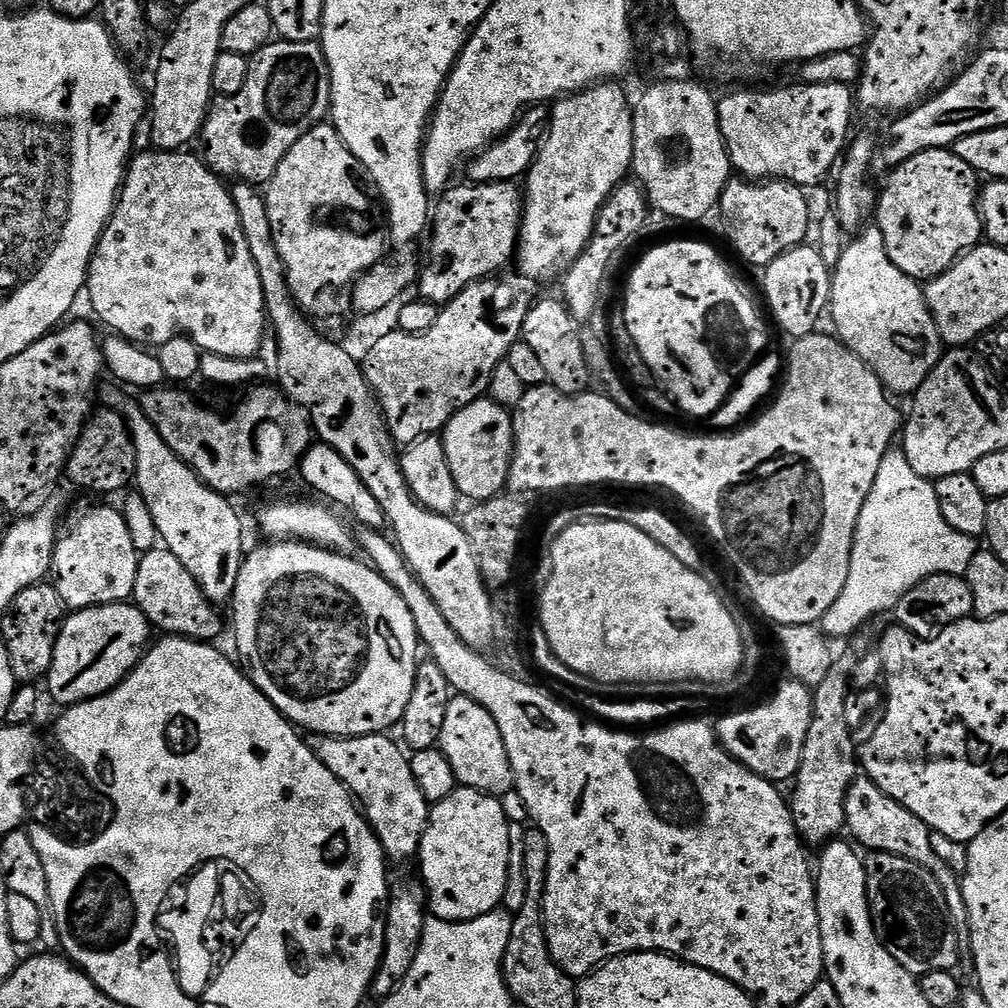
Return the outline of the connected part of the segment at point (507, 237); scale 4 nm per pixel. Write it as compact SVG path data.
M471 182L463 183L464 184L460 185L457 183L455 186L449 187L447 191L445 191L443 195L437 199L441 199L437 202L437 204L435 201L434 211L430 216L430 237L432 236L432 241L428 244L428 265L425 263L423 267L421 267L420 275L418 277L418 289L420 288L418 296L419 299L428 300L431 304L439 304L441 306L449 304L458 294L462 294L462 290L466 290L466 286L476 284L480 280L487 280L495 277L497 273L499 273L496 271L498 271L499 268L506 267L508 260L510 264L510 261L513 259L518 247L518 241L520 239L520 217L524 210L524 201L522 199L521 189L519 187L516 189L517 185L512 182L501 182L498 184L474 184Z

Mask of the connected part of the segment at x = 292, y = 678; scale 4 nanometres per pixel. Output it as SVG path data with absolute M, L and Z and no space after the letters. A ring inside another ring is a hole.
M277 540L275 542L264 542L261 548L256 548L245 555L238 574L238 582L236 588L232 591L232 599L230 601L230 609L232 608L232 620L230 616L230 624L236 627L236 644L240 647L239 659L248 663L246 667L247 675L250 677L256 689L267 698L274 707L279 710L286 719L291 720L297 729L303 730L308 734L317 736L375 736L384 734L389 731L388 727L399 725L402 714L406 710L406 702L410 702L410 694L414 690L414 678L416 677L416 665L418 657L416 657L416 648L418 649L418 637L416 627L414 626L414 617L410 615L410 609L406 607L406 602L402 602L402 594L398 594L398 590L394 590L394 586L390 586L390 582L386 582L386 578L382 578L375 568L369 566L363 559L351 560L353 557L348 554L333 552L327 548L317 548L315 544L305 544L303 540Z

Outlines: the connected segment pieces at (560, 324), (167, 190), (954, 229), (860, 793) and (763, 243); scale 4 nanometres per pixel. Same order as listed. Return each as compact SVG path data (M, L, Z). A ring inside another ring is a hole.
M537 299L533 303L524 319L522 340L530 346L530 350L534 350L534 354L538 354L542 361L542 370L546 370L547 383L568 396L578 396L590 384L588 367L582 354L580 328L572 313L568 311L567 303L557 300Z
M137 151L124 174L124 182L116 206L112 209L112 216L104 227L100 241L96 243L96 249L92 251L92 260L88 264L86 297L88 296L89 302L92 303L97 318L112 331L109 333L130 340L134 344L159 346L170 342L170 338L175 336L189 336L200 347L201 353L213 352L215 356L225 356L235 360L253 359L259 353L256 351L260 348L264 328L266 332L264 291L262 278L258 278L258 266L254 266L254 258L250 258L250 246L246 246L246 234L242 234L242 222L238 222L238 210L234 210L231 191L226 187L225 181L217 176L199 155L191 156L191 151L147 151Z
M935 148L914 154L914 158L892 169L887 180L888 185L882 188L876 201L874 224L882 230L890 262L894 262L894 266L898 266L902 274L906 274L911 280L930 281L950 270L965 252L981 243L984 224L980 221L978 201L982 180L970 165L958 158L955 150Z
M860 774L857 775L846 794L844 823L846 832L849 832L847 835L861 849L868 852L885 852L894 854L898 858L906 858L925 868L936 879L946 898L948 921L951 922L956 935L958 950L962 954L971 953L972 927L968 924L968 911L966 910L966 898L962 894L961 877L952 872L950 866L946 862L942 862L942 858L938 858L938 854L934 854L934 845L930 843L933 831L926 826L926 822L922 822L922 818L910 814L910 810L906 810L906 806L894 802L894 798L887 796L869 776Z
M733 178L722 190L718 217L724 223L724 232L732 248L757 270L768 267L774 258L786 254L791 248L801 247L808 236L808 200L805 189L787 180L749 182Z

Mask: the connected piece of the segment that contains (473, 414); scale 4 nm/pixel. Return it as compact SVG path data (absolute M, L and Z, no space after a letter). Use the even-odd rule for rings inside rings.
M481 398L466 406L461 412L452 415L452 421L442 433L446 462L450 466L450 474L454 474L456 491L468 502L489 500L492 496L501 495L508 482L508 471L512 465L512 417L509 409L503 408L491 398Z

